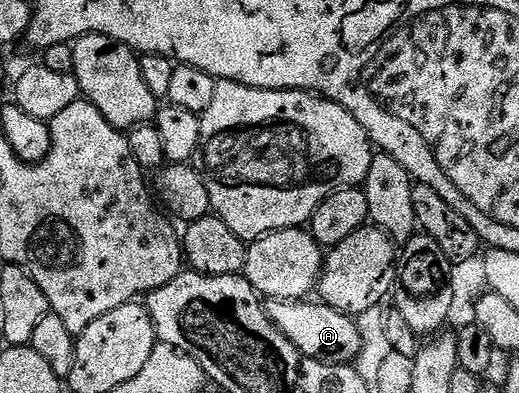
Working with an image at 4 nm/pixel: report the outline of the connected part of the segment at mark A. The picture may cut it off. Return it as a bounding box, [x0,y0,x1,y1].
[266,300,360,366]

